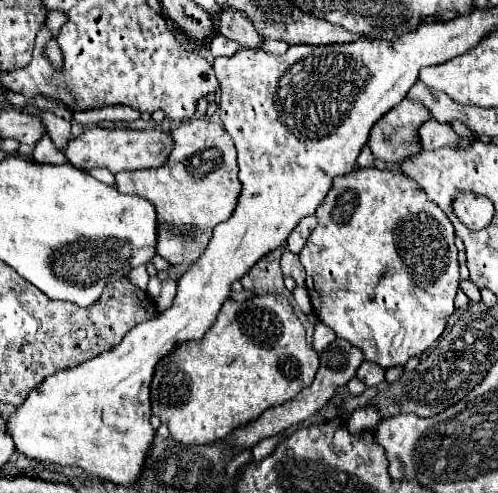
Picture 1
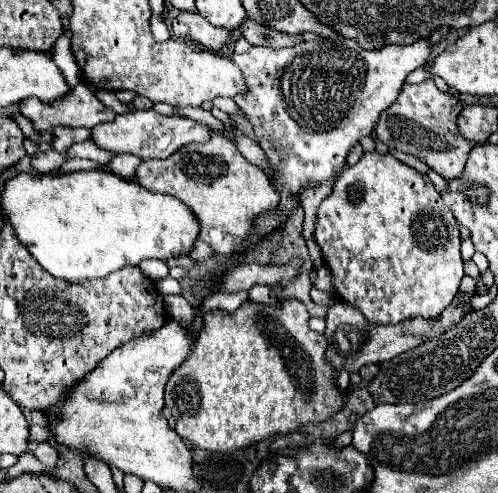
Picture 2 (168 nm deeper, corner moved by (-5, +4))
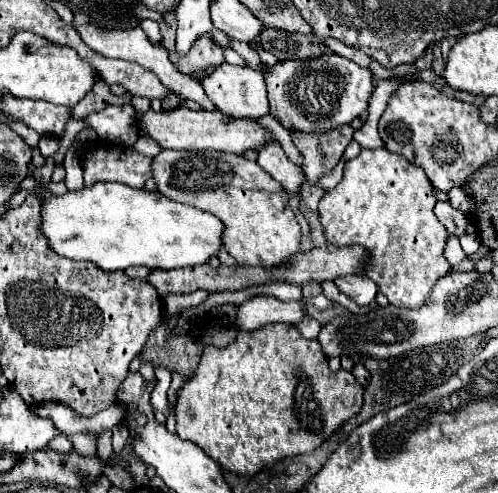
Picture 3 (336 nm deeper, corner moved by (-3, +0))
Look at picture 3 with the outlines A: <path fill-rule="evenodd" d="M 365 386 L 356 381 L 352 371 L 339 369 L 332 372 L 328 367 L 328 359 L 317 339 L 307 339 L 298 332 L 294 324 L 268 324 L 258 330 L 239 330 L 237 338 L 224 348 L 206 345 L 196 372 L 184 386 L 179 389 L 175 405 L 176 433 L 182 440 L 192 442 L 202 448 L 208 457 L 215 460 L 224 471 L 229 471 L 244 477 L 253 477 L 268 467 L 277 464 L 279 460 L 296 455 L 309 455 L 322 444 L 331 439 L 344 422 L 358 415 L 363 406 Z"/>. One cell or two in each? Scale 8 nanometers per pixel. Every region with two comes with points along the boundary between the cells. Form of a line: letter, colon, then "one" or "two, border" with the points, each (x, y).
A: one

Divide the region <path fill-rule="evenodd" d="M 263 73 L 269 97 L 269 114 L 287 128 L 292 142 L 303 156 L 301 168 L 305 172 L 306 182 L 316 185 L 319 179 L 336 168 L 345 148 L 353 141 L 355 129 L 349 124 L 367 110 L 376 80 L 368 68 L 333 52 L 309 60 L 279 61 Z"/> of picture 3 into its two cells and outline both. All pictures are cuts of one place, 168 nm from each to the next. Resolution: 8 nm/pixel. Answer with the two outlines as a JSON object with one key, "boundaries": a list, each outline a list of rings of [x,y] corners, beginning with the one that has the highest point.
{"boundaries":[[[[333,52],[309,60],[279,61],[263,73],[269,114],[287,129],[303,133],[329,132],[349,125],[367,110],[376,81],[368,68]]],[[[341,125],[333,131],[322,133],[287,130],[303,156],[301,168],[310,185],[316,185],[319,179],[336,168],[355,134],[355,129],[350,125]]]]}

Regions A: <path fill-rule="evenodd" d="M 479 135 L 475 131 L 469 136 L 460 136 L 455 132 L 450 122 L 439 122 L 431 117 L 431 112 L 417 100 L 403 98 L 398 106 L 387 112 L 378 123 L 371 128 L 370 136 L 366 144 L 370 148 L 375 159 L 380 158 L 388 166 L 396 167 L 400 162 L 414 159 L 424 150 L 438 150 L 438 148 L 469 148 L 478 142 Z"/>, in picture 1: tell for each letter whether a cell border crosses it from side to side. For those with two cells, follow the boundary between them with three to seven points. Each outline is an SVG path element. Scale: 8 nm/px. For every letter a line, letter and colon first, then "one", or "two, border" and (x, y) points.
A: two, border (432, 117), (417, 130), (419, 142), (424, 149)

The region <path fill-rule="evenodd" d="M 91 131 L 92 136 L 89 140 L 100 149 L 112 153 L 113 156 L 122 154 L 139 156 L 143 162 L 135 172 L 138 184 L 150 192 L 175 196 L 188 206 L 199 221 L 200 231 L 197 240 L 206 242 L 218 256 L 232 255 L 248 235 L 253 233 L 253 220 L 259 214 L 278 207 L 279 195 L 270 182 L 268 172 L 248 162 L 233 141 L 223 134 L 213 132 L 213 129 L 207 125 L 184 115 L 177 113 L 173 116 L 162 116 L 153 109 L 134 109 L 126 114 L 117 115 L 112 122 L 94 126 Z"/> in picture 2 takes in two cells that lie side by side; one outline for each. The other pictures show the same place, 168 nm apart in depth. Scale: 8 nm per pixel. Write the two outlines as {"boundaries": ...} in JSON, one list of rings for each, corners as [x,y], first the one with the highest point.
{"boundaries":[[[[131,110],[126,114],[117,115],[112,122],[106,122],[91,128],[90,141],[97,147],[107,150],[113,156],[131,154],[139,156],[143,160],[166,160],[174,155],[180,148],[190,143],[203,143],[211,136],[213,129],[207,125],[200,124],[179,113],[173,116],[162,116],[162,114],[149,110]]],[[[211,132],[211,136],[203,143],[186,144],[166,160],[143,160],[136,169],[138,184],[159,194],[175,196],[188,206],[196,220],[199,221],[200,231],[197,240],[202,240],[212,247],[218,256],[230,256],[236,248],[242,245],[248,235],[253,233],[253,220],[265,212],[276,209],[279,195],[270,182],[270,174],[260,167],[248,162],[238,151],[233,141],[219,132]]]]}

